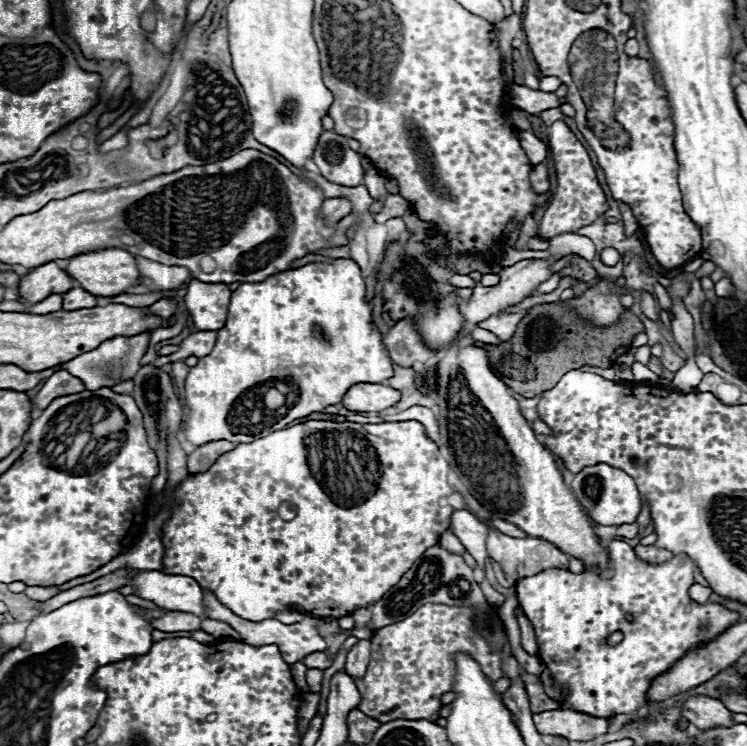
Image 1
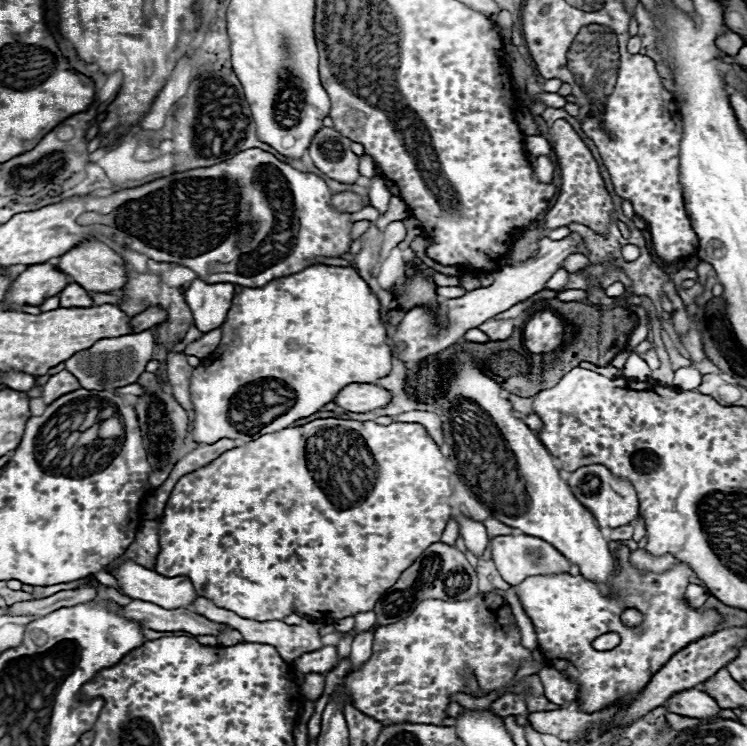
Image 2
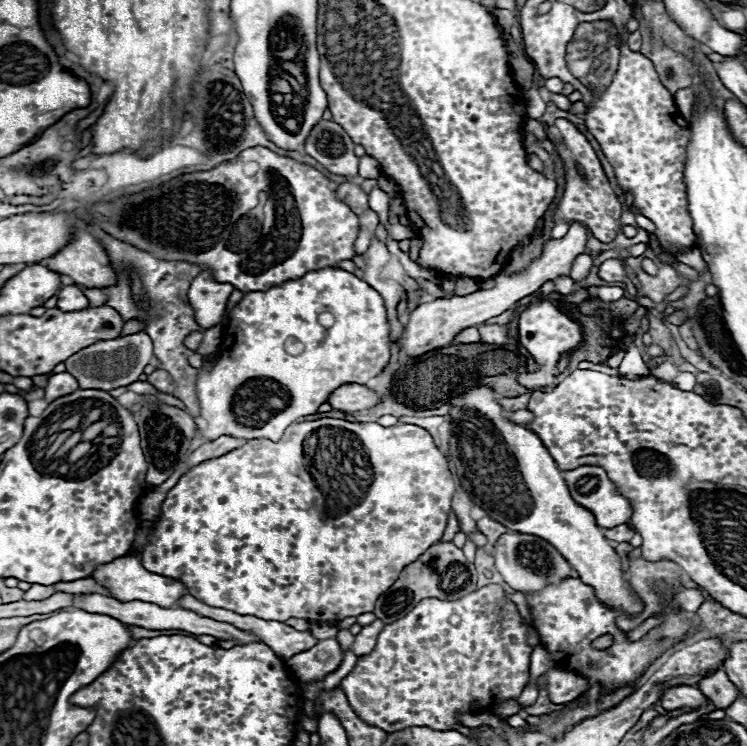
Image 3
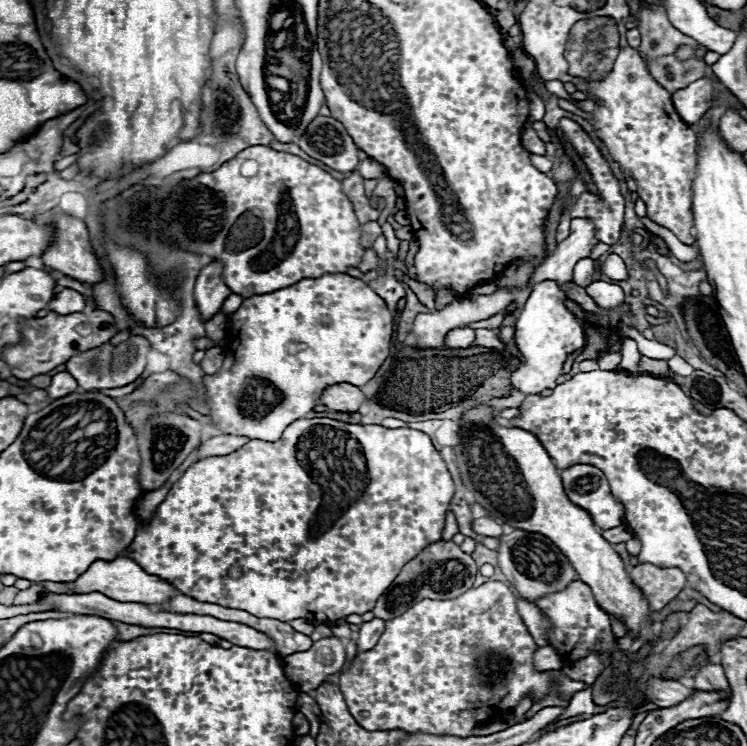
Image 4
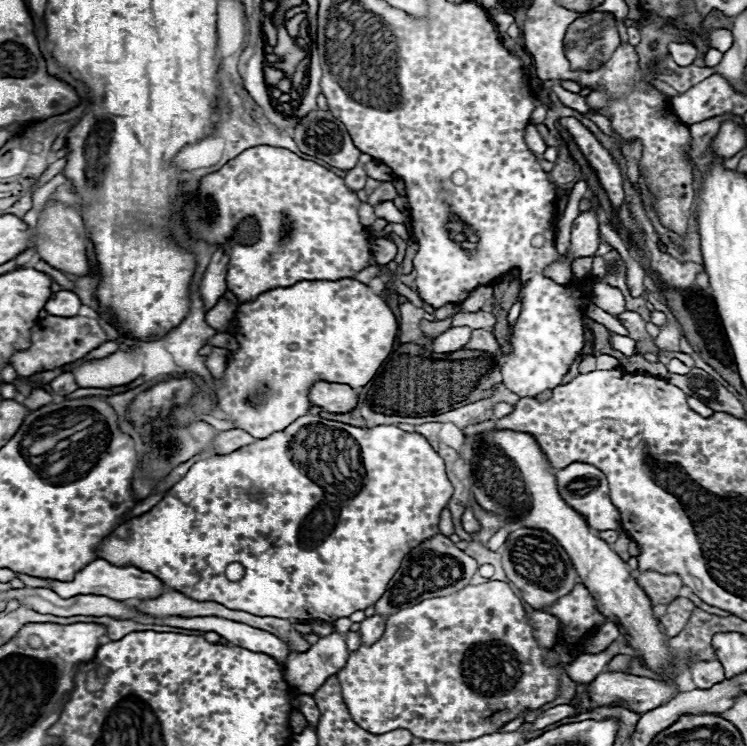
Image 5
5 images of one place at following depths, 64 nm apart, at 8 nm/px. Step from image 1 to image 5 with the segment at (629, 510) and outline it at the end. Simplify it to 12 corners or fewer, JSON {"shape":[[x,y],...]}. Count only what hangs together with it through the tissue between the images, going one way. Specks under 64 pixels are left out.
{"shape":[[574,462],[552,472],[592,530],[620,530],[606,476]]}

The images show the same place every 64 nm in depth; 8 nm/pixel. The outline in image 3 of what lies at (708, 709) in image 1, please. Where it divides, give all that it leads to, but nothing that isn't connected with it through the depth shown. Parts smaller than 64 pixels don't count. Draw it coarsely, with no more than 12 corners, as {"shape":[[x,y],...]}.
{"shape":[[666,686],[658,704],[666,710],[704,704],[696,686]]}

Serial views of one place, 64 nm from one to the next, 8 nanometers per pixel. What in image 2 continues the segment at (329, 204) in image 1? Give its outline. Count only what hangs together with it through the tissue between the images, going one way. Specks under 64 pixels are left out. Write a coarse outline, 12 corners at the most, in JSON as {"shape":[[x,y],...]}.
{"shape":[[344,190],[332,196],[332,206],[342,212],[358,212],[364,200]]}

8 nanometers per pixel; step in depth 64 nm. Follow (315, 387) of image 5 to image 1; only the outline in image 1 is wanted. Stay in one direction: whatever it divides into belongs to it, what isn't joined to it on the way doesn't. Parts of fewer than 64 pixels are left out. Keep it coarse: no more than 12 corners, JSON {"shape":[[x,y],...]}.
{"shape":[[360,382],[348,388],[342,406],[350,412],[380,412],[400,392]]}

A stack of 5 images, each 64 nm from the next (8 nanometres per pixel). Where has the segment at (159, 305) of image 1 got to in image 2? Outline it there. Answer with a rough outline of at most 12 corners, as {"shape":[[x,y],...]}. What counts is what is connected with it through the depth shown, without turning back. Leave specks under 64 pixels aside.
{"shape":[[148,308],[130,320],[134,332],[160,324],[164,320],[162,308]]}

